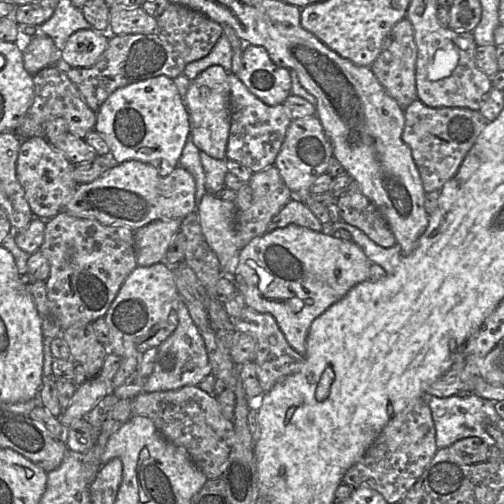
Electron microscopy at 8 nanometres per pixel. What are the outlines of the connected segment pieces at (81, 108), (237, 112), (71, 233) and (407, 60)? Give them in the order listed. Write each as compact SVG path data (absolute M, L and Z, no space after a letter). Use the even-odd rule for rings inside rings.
M62 63L44 68L34 75L34 102L28 113L39 124L62 117L67 121L69 132L82 139L95 129L97 120L97 111L92 110L83 100L81 93L67 76L66 67Z
M228 72L230 82L230 132L226 158L239 162L253 173L275 164L292 118L283 104L268 106L252 94L237 75Z
M64 211L46 221L39 250L50 265L50 274L45 281L47 296L60 310L62 331L77 322L93 323L105 317L123 282L138 266L133 230L106 226Z
M404 17L388 33L377 58L370 65L379 83L396 100L402 109L406 109L417 97L416 89L417 46L411 22Z

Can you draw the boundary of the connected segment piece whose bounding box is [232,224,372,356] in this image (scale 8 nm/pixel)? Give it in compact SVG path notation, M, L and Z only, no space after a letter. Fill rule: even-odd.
M290 224L255 237L242 248L232 281L244 296L246 306L272 315L288 344L304 356L308 331L314 319L341 300L355 285L367 281L371 264L364 251L352 240ZM256 269L265 269L273 277L264 291L259 289ZM294 297L303 302L299 312L294 312L289 306Z

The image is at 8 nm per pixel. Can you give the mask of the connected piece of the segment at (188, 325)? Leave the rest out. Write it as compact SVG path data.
M182 300L177 303L176 312L178 325L172 334L157 347L154 368L143 392L162 392L177 390L185 386L198 386L205 376L211 374L211 365L204 340Z

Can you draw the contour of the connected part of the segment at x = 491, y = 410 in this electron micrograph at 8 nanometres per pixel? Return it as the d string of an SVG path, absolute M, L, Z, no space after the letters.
M456 394L449 397L425 395L435 425L435 439L438 448L449 447L456 441L467 437L479 437L489 447L495 445L495 440L490 436L486 427L489 423L496 423L501 417L496 412L496 401L483 398L476 394Z

